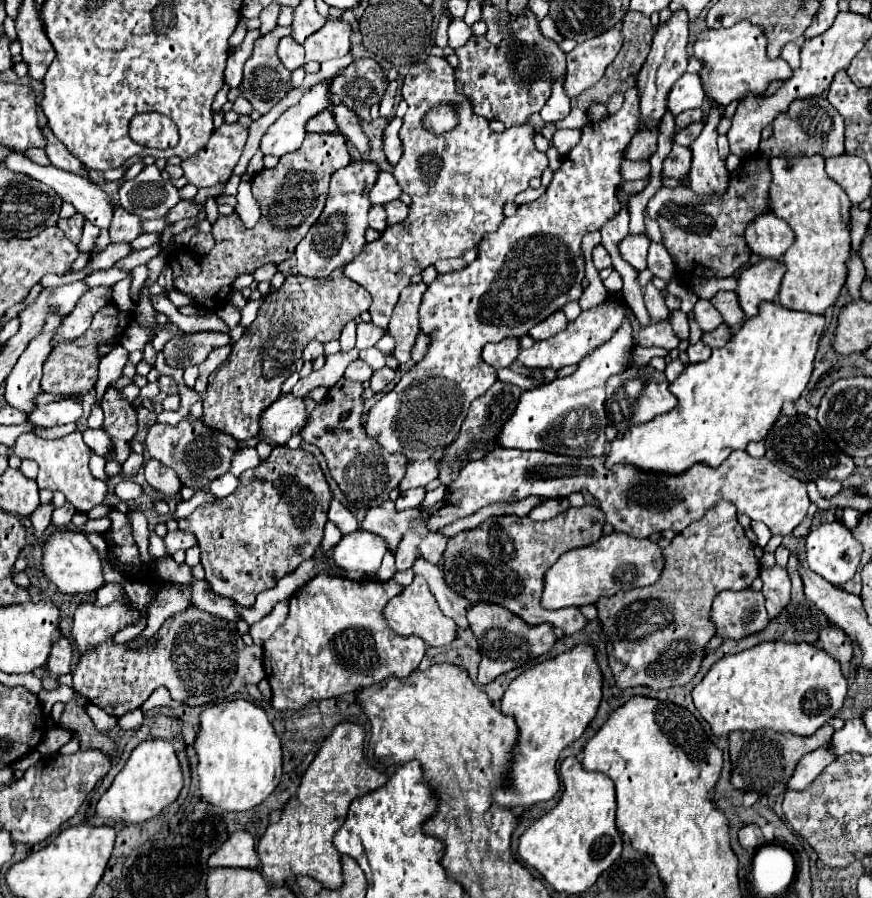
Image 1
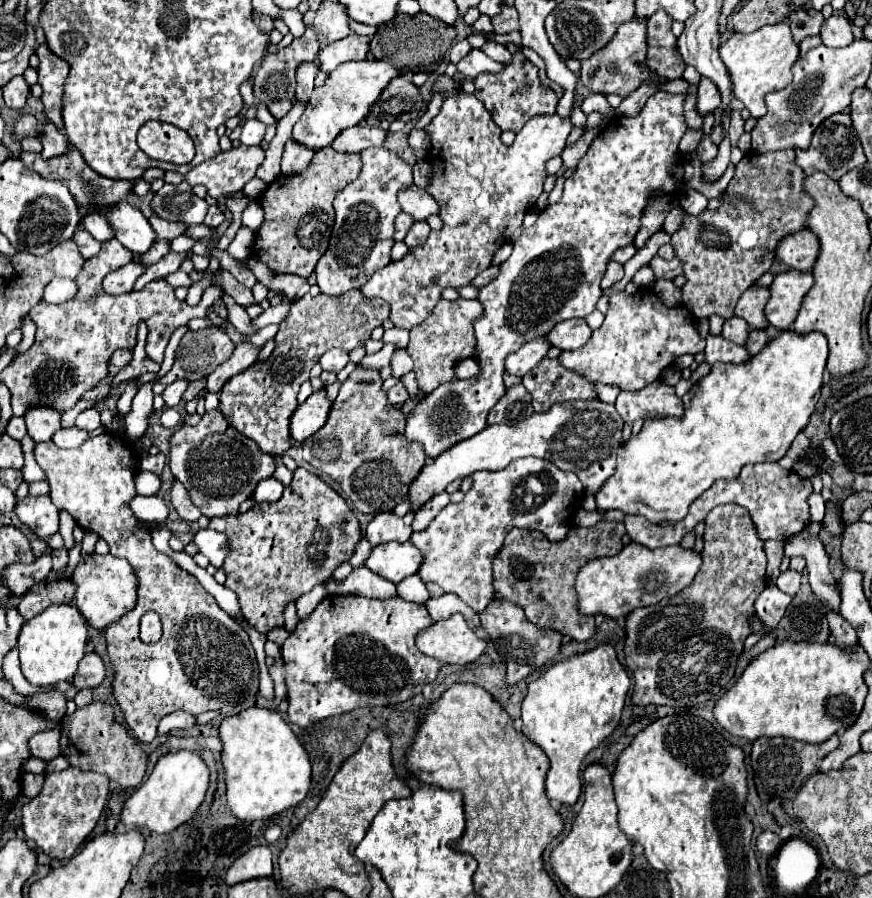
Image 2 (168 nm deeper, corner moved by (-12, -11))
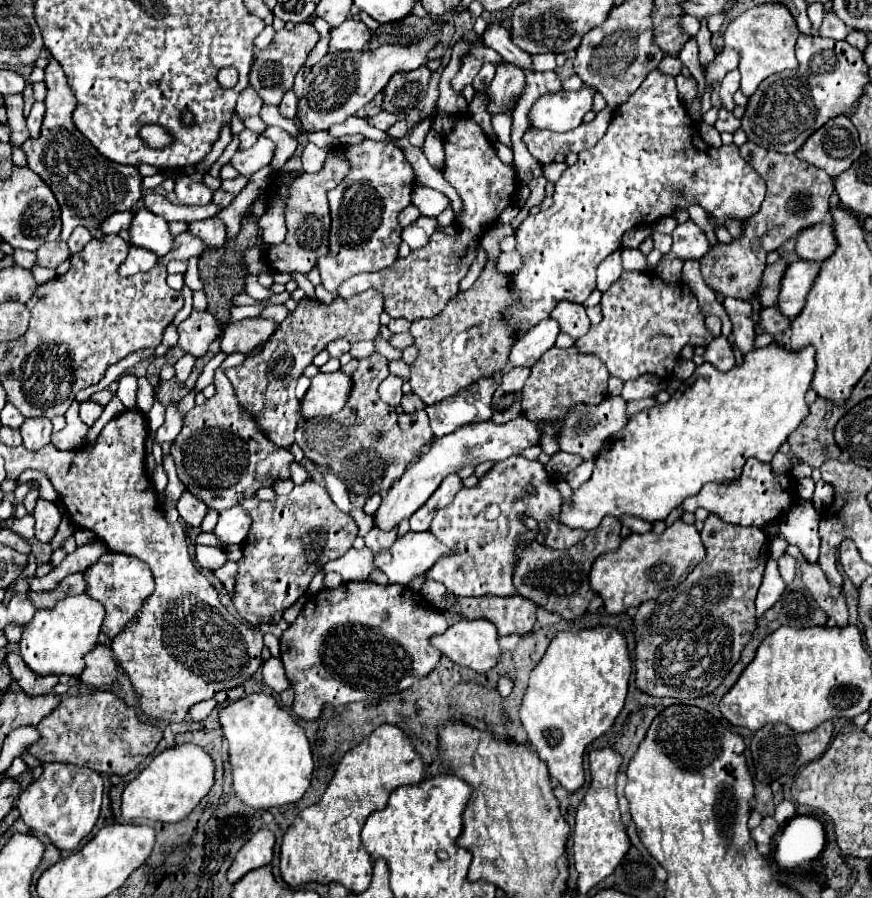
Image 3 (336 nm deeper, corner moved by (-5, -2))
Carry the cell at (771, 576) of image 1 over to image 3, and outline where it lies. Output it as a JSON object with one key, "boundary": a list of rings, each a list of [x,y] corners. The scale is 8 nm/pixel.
{"boundary":[[[782,555],[778,559],[778,567],[780,567],[780,575],[786,583],[790,583],[794,579],[794,571],[796,571],[796,559],[790,555]]]}

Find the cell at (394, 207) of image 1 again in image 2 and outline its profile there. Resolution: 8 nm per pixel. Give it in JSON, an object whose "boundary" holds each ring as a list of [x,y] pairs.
{"boundary":[[[415,222],[413,228],[409,230],[407,238],[405,238],[405,244],[407,244],[411,250],[413,250],[413,248],[419,248],[421,244],[425,244],[429,232],[431,232],[431,226],[429,226],[427,222]]]}

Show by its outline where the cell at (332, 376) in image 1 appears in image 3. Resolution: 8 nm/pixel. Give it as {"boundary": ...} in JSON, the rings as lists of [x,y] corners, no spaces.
{"boundary":[[[402,333],[402,335],[392,335],[390,341],[388,341],[394,349],[400,349],[404,351],[408,345],[412,345],[412,335],[410,333]]]}

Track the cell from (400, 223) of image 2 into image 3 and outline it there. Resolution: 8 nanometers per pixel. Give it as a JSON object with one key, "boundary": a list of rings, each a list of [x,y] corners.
{"boundary":[[[408,205],[408,207],[406,207],[404,211],[400,211],[400,215],[398,215],[398,225],[400,225],[400,229],[408,227],[410,223],[414,223],[418,217],[420,217],[418,209],[414,209],[412,205]]]}

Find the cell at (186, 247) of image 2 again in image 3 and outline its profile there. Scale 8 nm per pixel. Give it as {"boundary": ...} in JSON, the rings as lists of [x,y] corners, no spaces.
{"boundary":[[[204,219],[196,223],[188,223],[188,233],[198,235],[198,239],[206,241],[208,249],[222,249],[226,243],[224,225],[218,219]]]}

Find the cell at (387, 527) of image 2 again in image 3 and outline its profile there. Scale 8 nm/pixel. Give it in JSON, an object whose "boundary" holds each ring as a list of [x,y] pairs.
{"boundary":[[[372,527],[370,531],[368,531],[368,535],[364,537],[364,543],[366,543],[366,547],[370,547],[374,553],[378,553],[378,551],[384,551],[386,547],[390,547],[394,541],[396,541],[396,537],[398,537],[398,527],[394,527],[392,531],[382,531],[380,527]]]}

